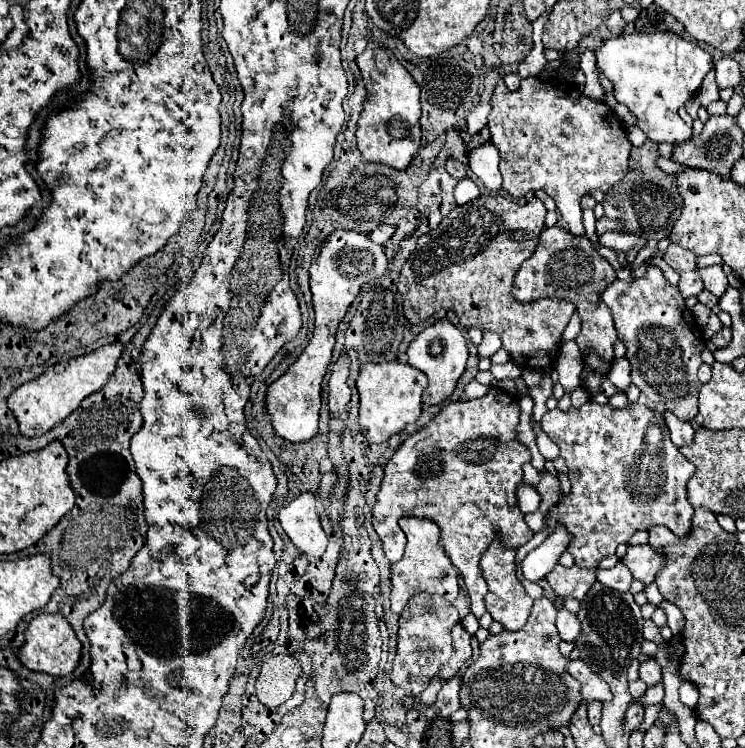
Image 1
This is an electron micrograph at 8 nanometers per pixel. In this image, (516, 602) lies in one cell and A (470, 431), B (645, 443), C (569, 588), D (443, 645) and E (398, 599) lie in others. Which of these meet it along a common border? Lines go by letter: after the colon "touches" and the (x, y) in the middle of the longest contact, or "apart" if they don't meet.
A: touches (482, 569)
B: touches (514, 559)
C: apart
D: apart
E: apart

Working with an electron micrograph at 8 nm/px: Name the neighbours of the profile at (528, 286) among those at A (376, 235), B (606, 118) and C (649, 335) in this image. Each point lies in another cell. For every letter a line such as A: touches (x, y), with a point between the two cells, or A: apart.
A: apart
B: touches (575, 234)
C: touches (609, 308)

